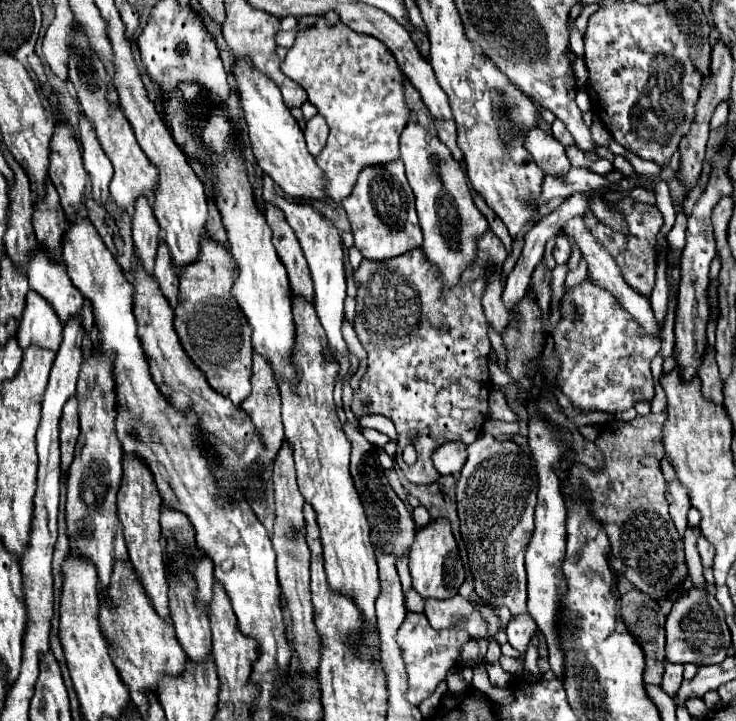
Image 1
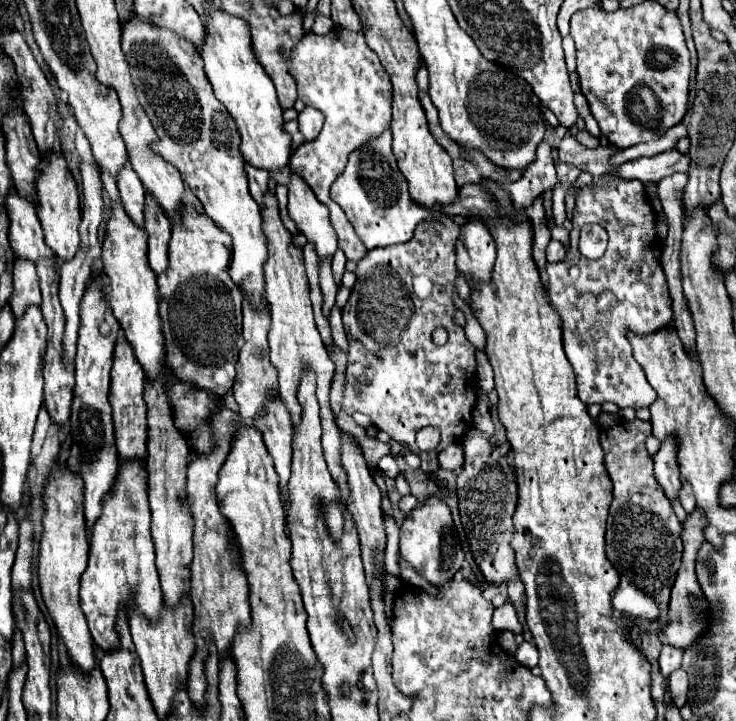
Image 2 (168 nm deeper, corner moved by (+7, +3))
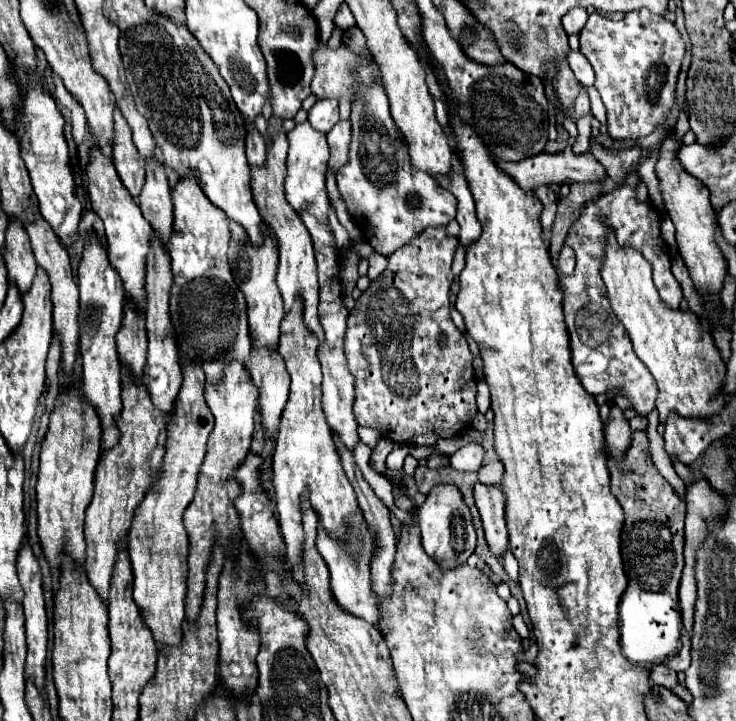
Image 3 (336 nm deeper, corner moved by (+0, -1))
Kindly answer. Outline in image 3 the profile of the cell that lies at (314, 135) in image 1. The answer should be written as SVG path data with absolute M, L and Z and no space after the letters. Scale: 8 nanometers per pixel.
M326 98L326 100L318 100L312 110L308 112L308 122L312 124L314 130L318 132L330 132L332 126L340 120L338 116L338 102L332 100L332 98Z

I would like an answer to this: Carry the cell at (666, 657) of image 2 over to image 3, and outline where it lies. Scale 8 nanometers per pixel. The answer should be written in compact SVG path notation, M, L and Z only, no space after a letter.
M688 632L682 634L682 648L676 656L668 656L668 660L664 660L664 664L676 672L684 672L690 666L690 636Z

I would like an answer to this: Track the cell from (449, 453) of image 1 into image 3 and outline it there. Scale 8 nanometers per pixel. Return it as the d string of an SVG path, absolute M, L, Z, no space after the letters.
M468 444L450 456L450 466L460 472L476 472L482 466L482 446Z

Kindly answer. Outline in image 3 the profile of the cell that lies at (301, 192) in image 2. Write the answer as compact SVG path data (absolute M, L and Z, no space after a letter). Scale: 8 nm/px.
M308 122L296 124L288 134L290 150L288 150L288 176L286 176L286 200L288 204L300 212L302 206L308 206L308 212L320 220L320 224L328 224L328 214L330 214L330 200L326 194L326 162L330 156L326 136L322 132L316 132Z

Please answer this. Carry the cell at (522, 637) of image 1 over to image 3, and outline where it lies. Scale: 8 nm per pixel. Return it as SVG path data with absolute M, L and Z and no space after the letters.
M506 552L506 554L502 556L502 562L504 562L504 570L506 570L506 574L510 576L510 580L512 580L512 582L518 582L518 562L516 562L516 558L512 556L512 552Z

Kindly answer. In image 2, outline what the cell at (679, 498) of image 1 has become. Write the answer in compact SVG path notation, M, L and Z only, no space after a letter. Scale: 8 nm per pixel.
M667 436L665 442L661 442L661 448L653 456L655 460L655 478L667 492L671 500L677 498L677 492L681 488L681 474L679 474L679 462L677 462L677 440L673 436Z

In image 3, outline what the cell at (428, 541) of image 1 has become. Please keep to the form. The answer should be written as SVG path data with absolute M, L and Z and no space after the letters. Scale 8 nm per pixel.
M440 484L432 488L426 502L418 506L418 528L426 554L436 560L442 568L456 568L464 564L476 548L476 532L472 526L470 510L462 500L460 490L452 484Z

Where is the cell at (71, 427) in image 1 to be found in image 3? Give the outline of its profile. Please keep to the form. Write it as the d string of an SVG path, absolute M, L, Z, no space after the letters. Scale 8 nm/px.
M36 216L38 220L34 224L28 224L26 232L30 236L32 242L32 250L34 250L34 258L38 262L40 268L46 270L48 280L52 284L52 304L54 304L54 332L58 336L58 344L60 344L60 352L62 352L62 370L64 374L72 374L74 370L74 362L76 362L76 354L78 354L78 286L72 278L70 272L70 260L68 260L68 252L66 248L60 244L58 236L52 232L52 228L48 228L48 224Z

